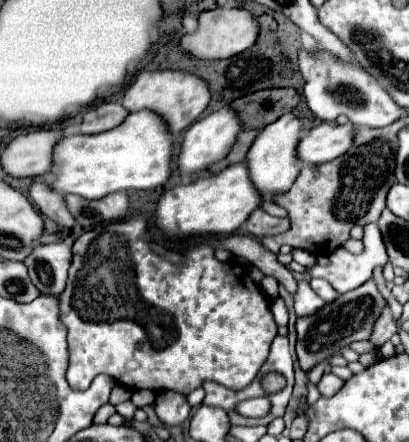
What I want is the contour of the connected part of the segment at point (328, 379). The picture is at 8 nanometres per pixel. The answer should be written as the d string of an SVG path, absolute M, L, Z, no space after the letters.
M324 373L318 383L318 389L324 397L332 397L332 395L336 395L336 391L342 389L342 385L344 385L344 381L340 377L336 377L334 373Z

